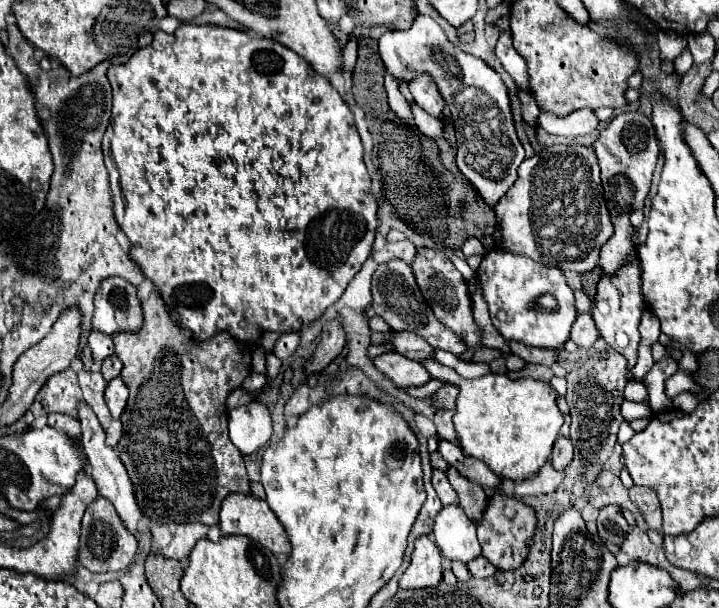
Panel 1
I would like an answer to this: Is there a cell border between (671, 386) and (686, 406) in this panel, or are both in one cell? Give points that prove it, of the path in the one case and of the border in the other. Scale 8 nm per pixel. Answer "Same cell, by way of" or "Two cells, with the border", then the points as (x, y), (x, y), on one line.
Two cells, with the border (672, 399), (675, 398), (675, 396), (682, 394), (683, 392), (692, 392), (700, 398), (700, 401)

